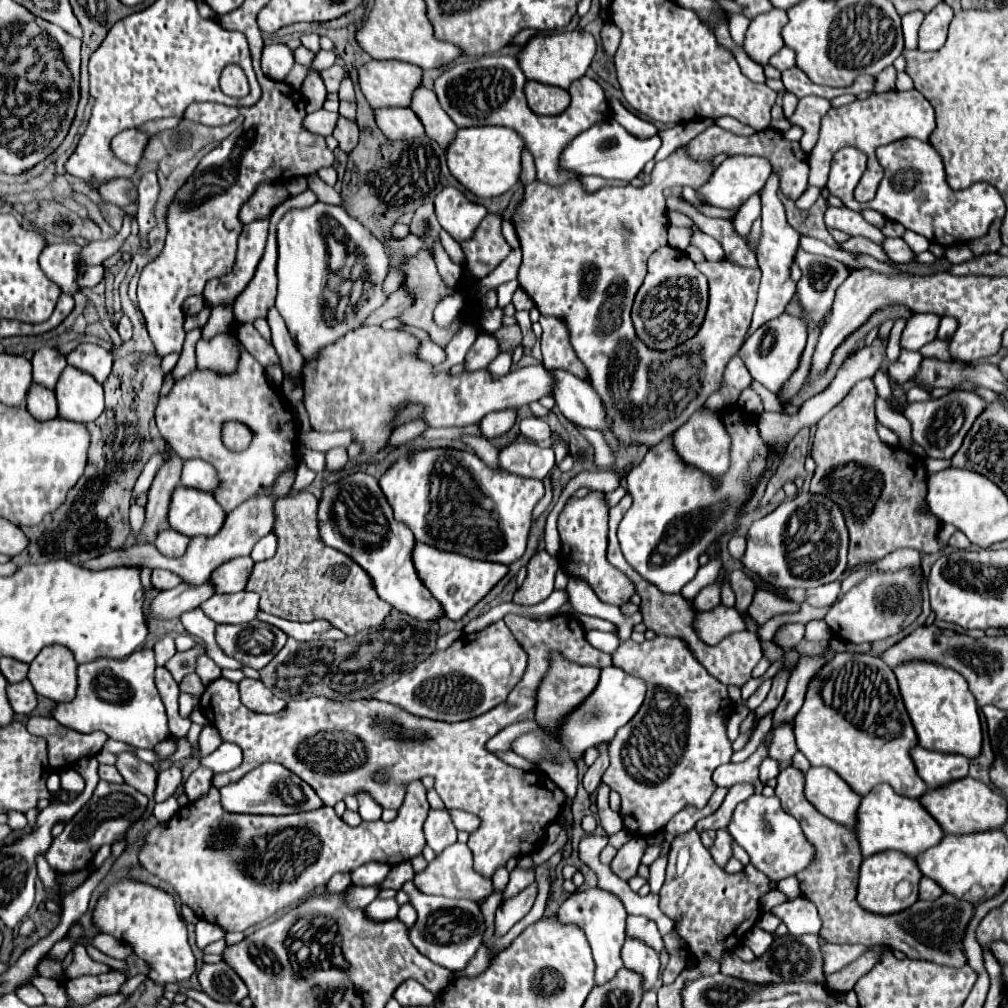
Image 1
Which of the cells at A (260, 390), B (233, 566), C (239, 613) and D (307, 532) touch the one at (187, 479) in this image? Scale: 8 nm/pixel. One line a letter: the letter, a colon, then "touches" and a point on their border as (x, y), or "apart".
A: touches (208, 463)
B: apart
C: apart
D: apart

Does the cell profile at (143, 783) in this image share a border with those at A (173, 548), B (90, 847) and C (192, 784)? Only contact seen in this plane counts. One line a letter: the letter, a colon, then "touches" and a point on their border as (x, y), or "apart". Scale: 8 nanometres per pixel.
A: apart
B: touches (136, 789)
C: apart

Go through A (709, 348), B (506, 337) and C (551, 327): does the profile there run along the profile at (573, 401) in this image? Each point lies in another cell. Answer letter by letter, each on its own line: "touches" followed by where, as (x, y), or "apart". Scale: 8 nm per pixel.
A: touches (603, 404)
B: apart
C: touches (570, 373)

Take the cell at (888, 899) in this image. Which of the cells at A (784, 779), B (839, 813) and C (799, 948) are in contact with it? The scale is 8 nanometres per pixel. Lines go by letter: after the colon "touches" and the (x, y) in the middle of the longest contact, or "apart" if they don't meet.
A: touches (868, 909)
B: apart
C: apart

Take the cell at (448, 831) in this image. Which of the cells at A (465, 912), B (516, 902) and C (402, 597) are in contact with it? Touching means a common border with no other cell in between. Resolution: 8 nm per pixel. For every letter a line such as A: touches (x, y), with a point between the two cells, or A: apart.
A: apart
B: apart
C: apart

